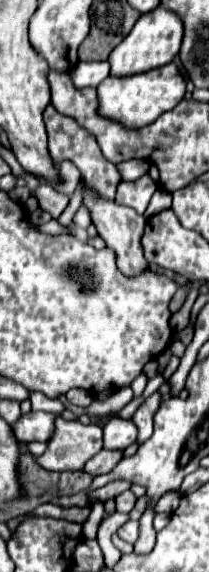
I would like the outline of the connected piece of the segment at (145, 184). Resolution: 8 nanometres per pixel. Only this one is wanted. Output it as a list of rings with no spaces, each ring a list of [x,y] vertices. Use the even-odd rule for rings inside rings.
[[[144,174],[138,180],[120,180],[118,192],[116,192],[116,202],[122,206],[134,208],[138,214],[144,214],[152,194],[158,190],[158,184],[150,178],[150,174]]]

